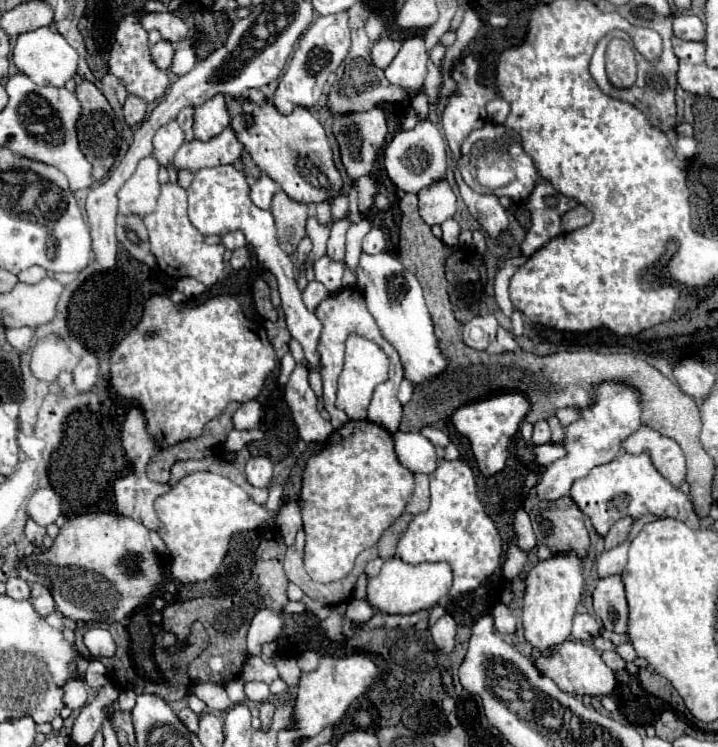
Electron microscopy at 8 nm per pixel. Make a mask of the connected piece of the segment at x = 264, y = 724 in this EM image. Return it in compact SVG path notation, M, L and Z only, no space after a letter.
M265 701L261 703L259 707L259 719L261 719L261 731L267 731L271 727L271 721L273 721L273 713L275 713L275 705Z

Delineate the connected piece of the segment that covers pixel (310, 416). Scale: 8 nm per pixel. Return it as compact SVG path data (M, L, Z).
M297 365L287 383L285 401L291 407L297 433L305 443L323 443L333 433L329 421L325 421L317 411L317 395L309 387L307 369Z

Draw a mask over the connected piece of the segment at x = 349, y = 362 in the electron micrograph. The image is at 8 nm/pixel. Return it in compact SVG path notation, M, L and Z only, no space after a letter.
M349 335L345 341L345 367L339 375L339 389L337 389L337 409L345 411L349 419L359 421L367 419L367 407L373 395L373 389L379 383L385 383L387 379L387 369L389 369L389 359L381 351L381 347L365 337L359 335Z

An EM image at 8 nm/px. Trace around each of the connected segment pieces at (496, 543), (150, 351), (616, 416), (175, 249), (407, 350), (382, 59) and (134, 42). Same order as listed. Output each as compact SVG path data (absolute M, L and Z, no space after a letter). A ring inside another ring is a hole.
M439 459L437 469L429 475L429 481L429 509L413 517L397 545L397 557L411 565L423 561L449 563L453 571L453 585L449 595L457 597L475 591L499 567L501 537L497 533L495 523L491 521L483 503L477 497L477 485L469 465L465 465L463 461Z
M155 295L151 297L147 303L145 303L145 313L139 321L139 325L117 345L117 349L111 353L111 385L117 393L133 393L135 399L139 401L139 407L145 415L145 421L147 421L147 433L153 437L153 441L157 443L157 447L161 449L167 449L167 447L173 447L177 445L179 441L185 441L185 439L197 439L201 433L203 433L203 427L205 423L209 423L211 419L219 417L225 407L231 403L231 401L239 401L239 403L245 403L245 401L251 401L259 395L267 375L271 373L277 367L277 357L274 351L273 345L269 343L267 339L267 333L265 333L265 327L259 325L259 323L253 323L249 321L245 315L243 315L243 309L241 305L231 297L231 295L219 295L219 297L213 297L209 301L205 301L200 305L187 306L181 305L181 303L173 303L167 295Z
M603 383L597 387L595 405L581 409L579 413L581 419L565 429L567 455L551 463L535 487L541 501L557 501L559 497L569 493L573 481L585 477L593 467L609 463L609 459L615 459L619 455L621 441L625 441L633 431L637 431L637 427L641 427L641 397L639 391L629 385Z
M167 183L161 187L157 209L143 219L145 227L149 231L151 251L157 257L161 271L165 271L168 277L173 277L172 279L193 277L193 279L201 281L203 285L211 287L213 283L217 283L219 275L223 273L225 249L221 245L209 247L207 243L203 243L203 235L189 223L185 195L187 195L185 189L179 187L177 183Z
M379 253L379 255L361 255L359 269L357 269L357 285L367 301L369 313L375 317L381 335L397 349L401 363L403 363L403 373L405 379L417 387L427 379L439 377L449 359L441 353L439 341L433 331L433 321L431 315L425 307L425 299L421 293L421 285L413 273L409 273L397 257L389 253Z
M389 37L379 39L379 41L373 45L373 49L371 49L371 59L373 59L373 63L375 63L379 69L385 69L385 67L395 59L397 51L401 49L401 45L401 41L393 41L393 39L389 39Z
M129 13L125 17L121 17L117 31L115 31L115 43L111 45L111 53L109 53L109 73L113 73L117 79L123 81L125 89L129 95L141 97L145 103L153 103L157 99L161 99L171 83L171 77L167 71L159 69L151 57L149 51L149 39L147 39L147 31L141 25L141 17L137 13Z

